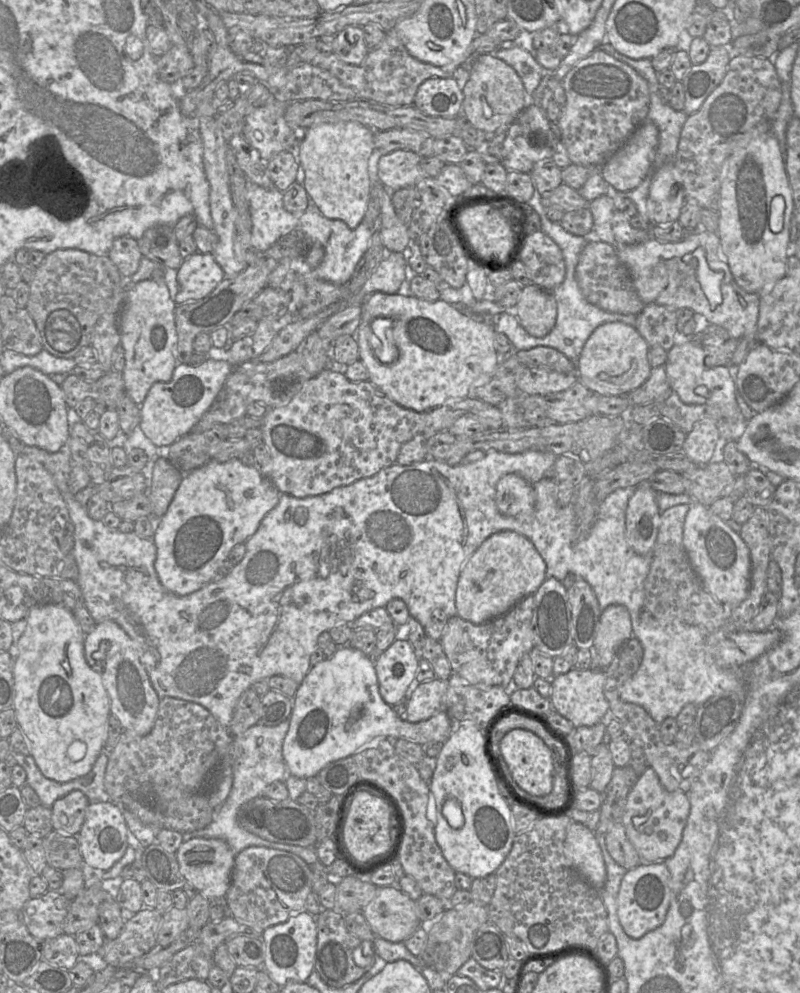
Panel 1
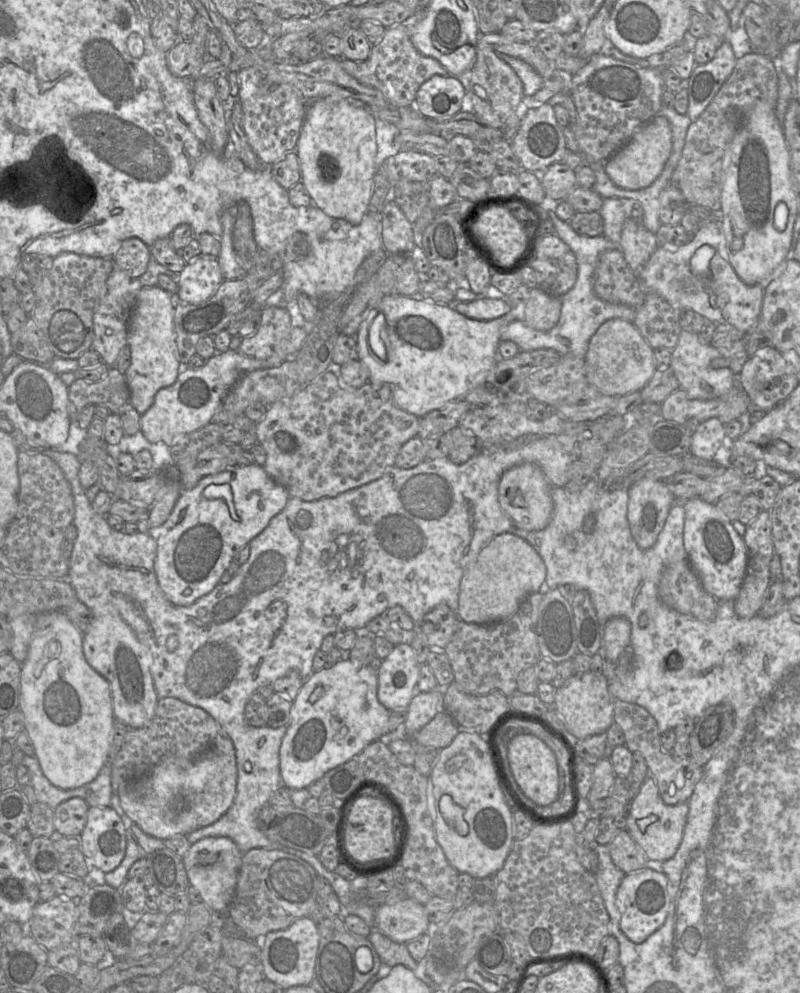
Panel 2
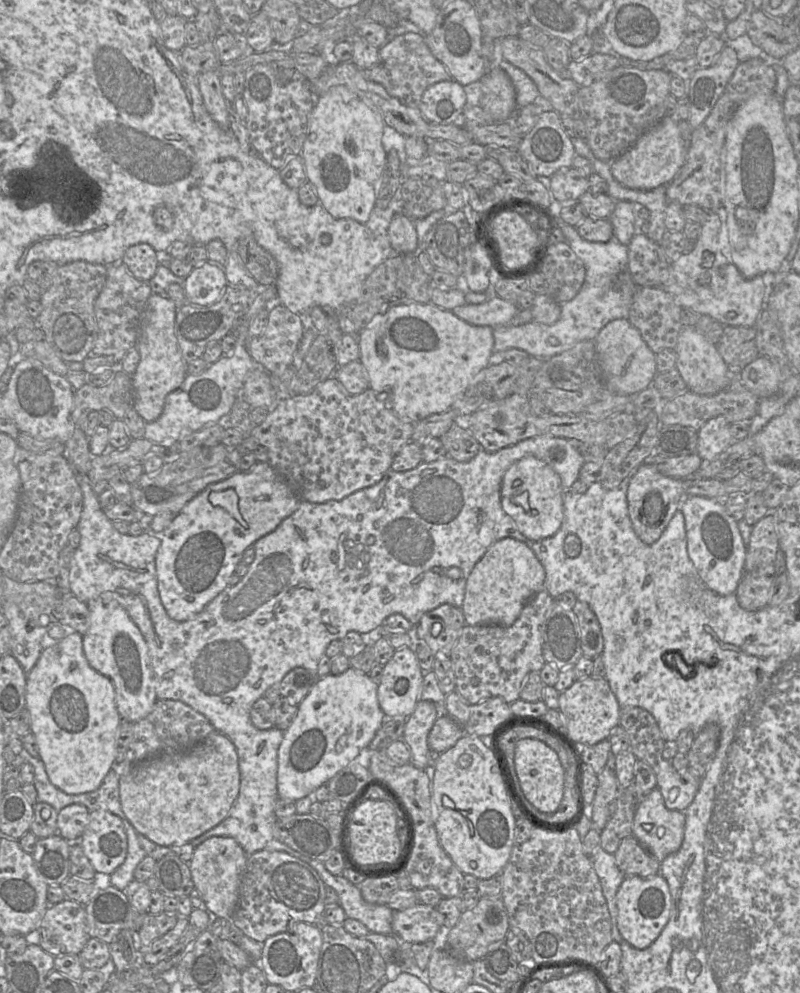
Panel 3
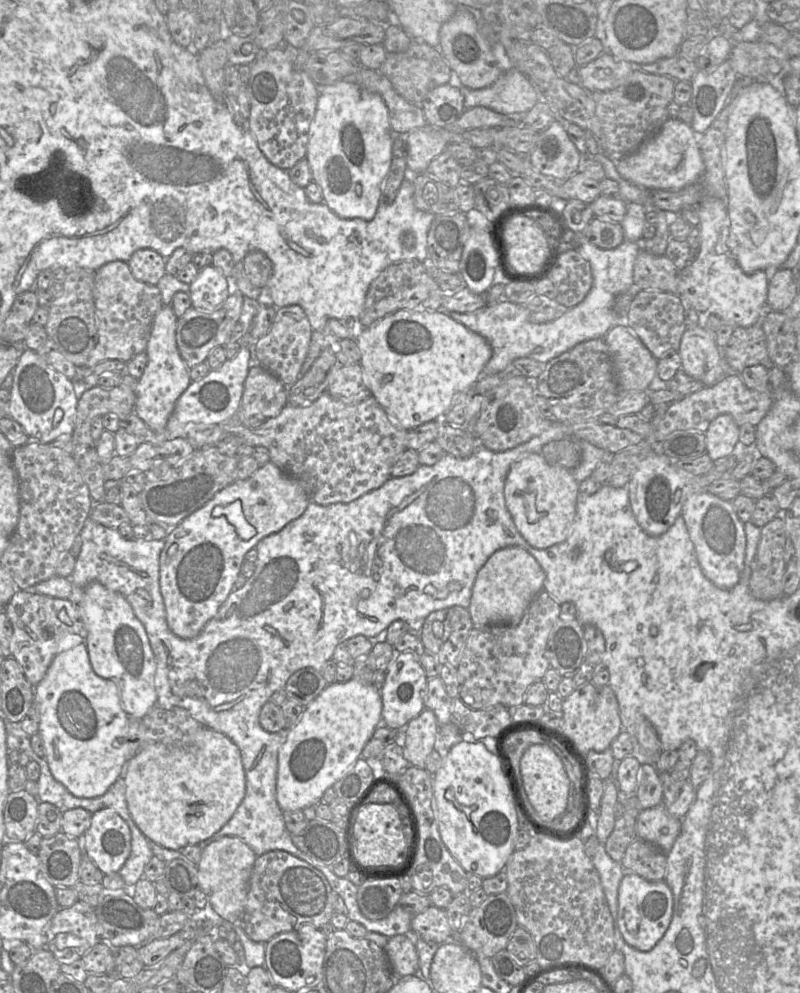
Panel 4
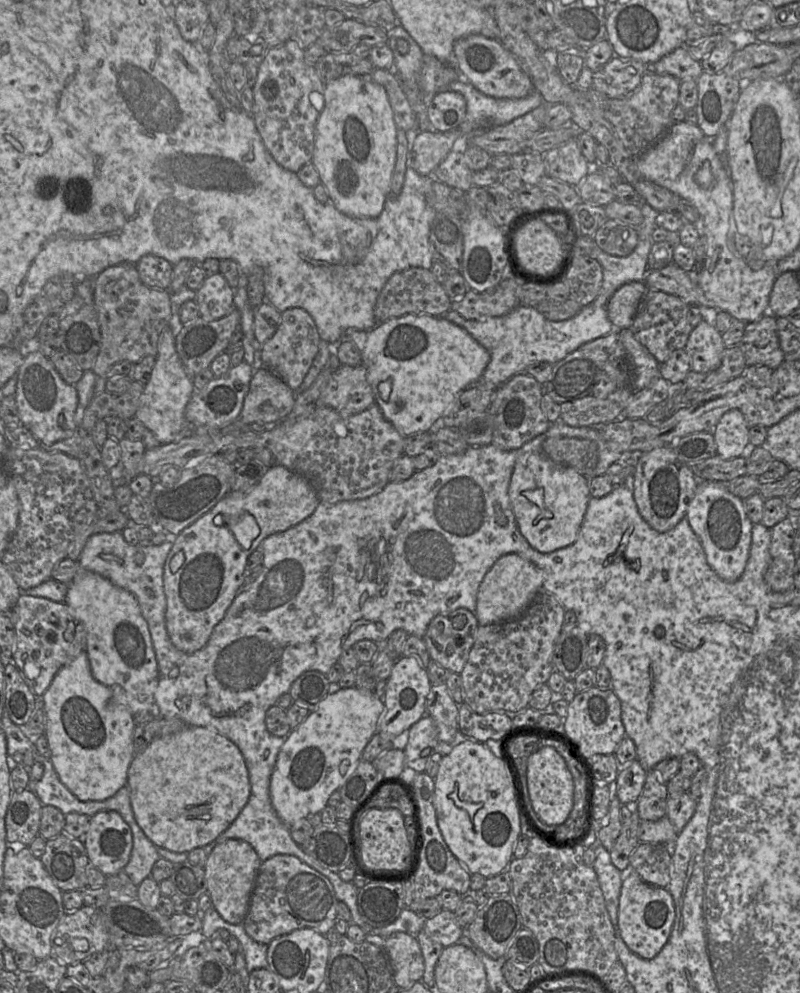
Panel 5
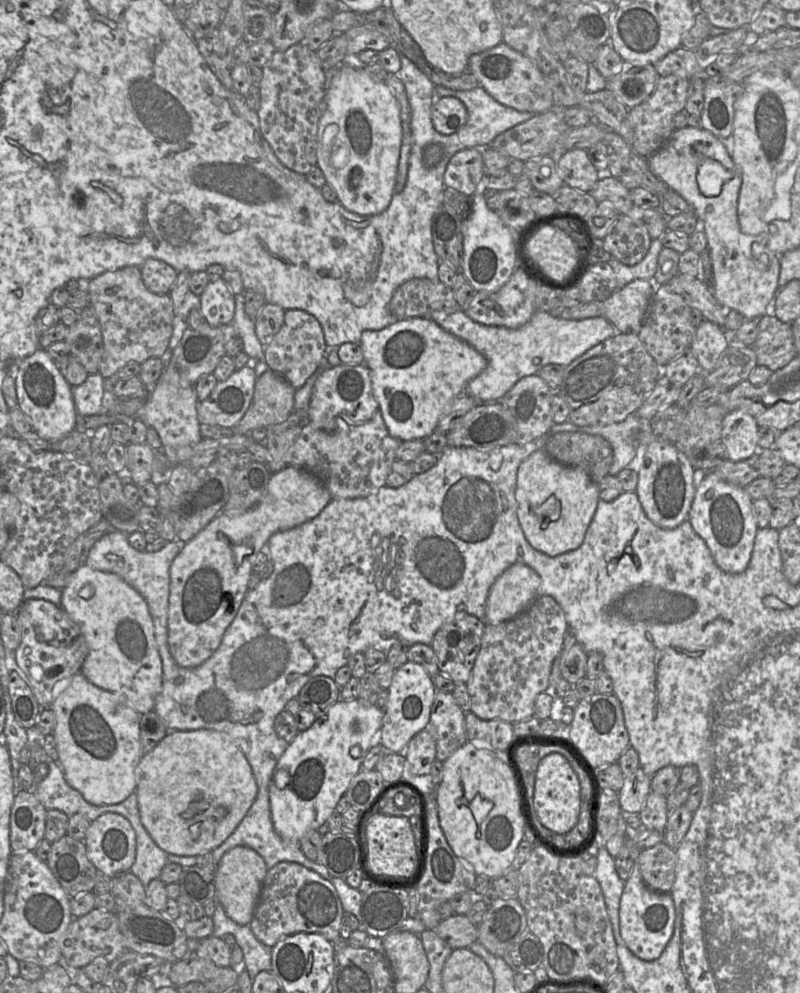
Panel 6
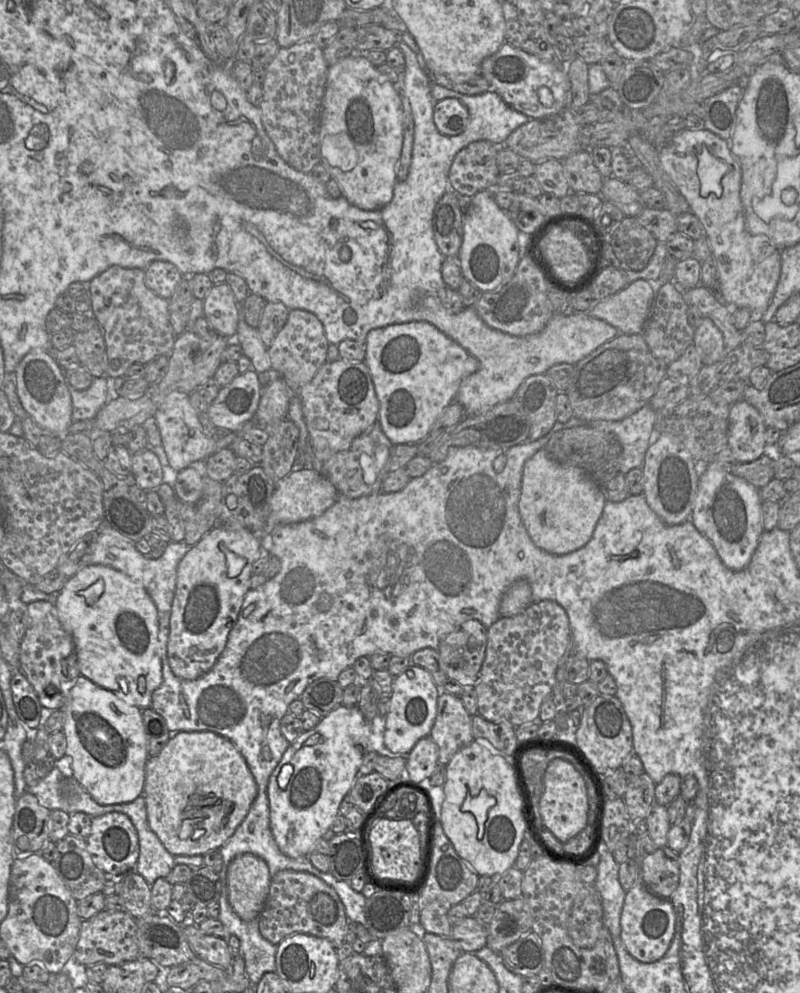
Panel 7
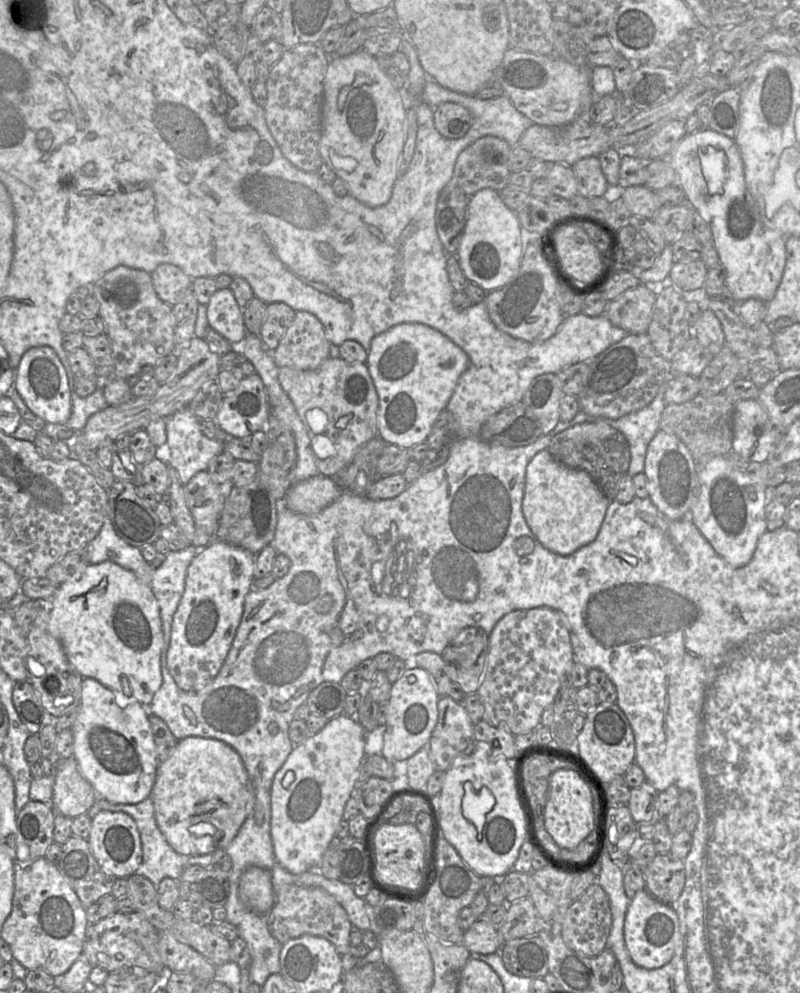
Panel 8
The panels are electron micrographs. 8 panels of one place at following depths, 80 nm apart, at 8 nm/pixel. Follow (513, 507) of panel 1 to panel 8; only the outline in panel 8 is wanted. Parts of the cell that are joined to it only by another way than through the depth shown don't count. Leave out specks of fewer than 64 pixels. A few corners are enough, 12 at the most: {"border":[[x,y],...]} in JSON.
{"border":[[547,449],[526,466],[526,521],[572,555],[610,502],[589,473]]}

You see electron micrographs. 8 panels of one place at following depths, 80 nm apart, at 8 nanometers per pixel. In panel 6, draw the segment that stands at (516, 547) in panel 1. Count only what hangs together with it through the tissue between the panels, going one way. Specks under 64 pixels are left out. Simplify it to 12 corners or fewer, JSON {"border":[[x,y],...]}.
{"border":[[515,563],[489,590],[485,625],[523,613],[540,576]]}

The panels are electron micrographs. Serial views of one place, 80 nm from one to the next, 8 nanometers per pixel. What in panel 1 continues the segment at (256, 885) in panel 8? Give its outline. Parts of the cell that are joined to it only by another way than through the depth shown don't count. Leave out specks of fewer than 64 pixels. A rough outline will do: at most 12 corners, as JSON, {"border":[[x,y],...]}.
{"border":[[217,838],[176,851],[187,882],[210,900],[228,891],[235,862]]}

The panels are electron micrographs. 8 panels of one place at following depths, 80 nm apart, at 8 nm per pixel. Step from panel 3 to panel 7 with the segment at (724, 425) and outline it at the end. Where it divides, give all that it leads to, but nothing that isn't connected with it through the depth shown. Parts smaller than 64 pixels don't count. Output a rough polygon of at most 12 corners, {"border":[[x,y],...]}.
{"border":[[741,399],[729,410],[728,446],[738,463],[769,453],[766,423]]}

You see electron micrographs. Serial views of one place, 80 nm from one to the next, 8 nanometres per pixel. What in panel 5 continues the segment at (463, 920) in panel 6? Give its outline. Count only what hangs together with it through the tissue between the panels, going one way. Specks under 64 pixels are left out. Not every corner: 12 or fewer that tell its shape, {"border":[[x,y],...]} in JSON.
{"border":[[454,912],[427,919],[423,932],[443,947],[464,936]]}

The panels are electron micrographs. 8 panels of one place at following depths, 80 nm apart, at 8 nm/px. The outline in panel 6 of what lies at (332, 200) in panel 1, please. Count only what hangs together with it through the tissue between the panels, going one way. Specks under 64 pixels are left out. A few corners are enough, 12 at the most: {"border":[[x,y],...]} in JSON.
{"border":[[328,69],[317,166],[359,215],[387,209],[402,142],[384,82]]}

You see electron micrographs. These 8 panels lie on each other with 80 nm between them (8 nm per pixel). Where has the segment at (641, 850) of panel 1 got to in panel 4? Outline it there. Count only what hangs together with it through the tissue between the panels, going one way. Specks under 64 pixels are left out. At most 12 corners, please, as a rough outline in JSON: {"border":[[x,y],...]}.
{"border":[[663,804],[641,810],[637,837],[668,852],[681,820]]}

